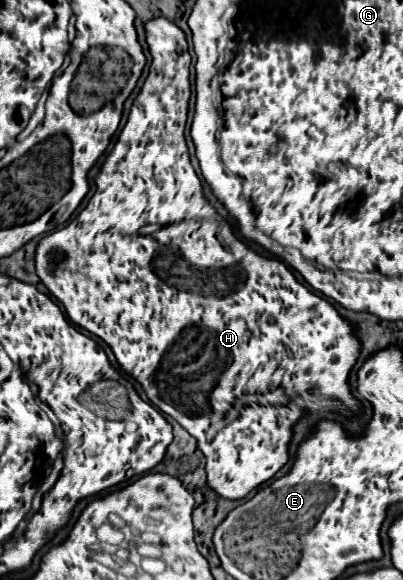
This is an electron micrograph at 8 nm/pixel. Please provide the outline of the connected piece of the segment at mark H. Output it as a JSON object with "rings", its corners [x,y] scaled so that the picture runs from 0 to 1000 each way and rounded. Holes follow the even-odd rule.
{"rings":[[[392,29],[392,33],[377,33],[362,40],[362,71],[372,78],[372,95],[377,95],[372,129],[362,133],[352,157],[342,160],[347,171],[333,171],[318,212],[308,216],[308,222],[288,243],[283,260],[263,271],[263,278],[258,278],[258,284],[238,305],[238,333],[218,347],[213,360],[199,364],[194,374],[174,381],[174,388],[114,405],[94,419],[89,471],[94,471],[99,484],[119,495],[119,502],[159,526],[174,553],[208,564],[213,571],[243,578],[248,584],[258,584],[278,598],[303,638],[313,645],[328,647],[352,664],[372,695],[387,698],[412,716],[422,716],[427,722],[437,722],[491,760],[491,774],[511,788],[516,836],[541,853],[551,853],[561,860],[600,860],[625,843],[635,843],[655,829],[675,826],[695,812],[695,805],[715,795],[715,764],[725,753],[720,736],[734,726],[734,719],[720,719],[715,698],[685,702],[670,695],[650,695],[655,688],[645,688],[645,681],[670,674],[680,664],[700,664],[700,671],[710,671],[710,681],[715,684],[725,681],[720,684],[725,695],[734,698],[734,691],[739,691],[739,702],[749,702],[749,698],[759,698],[764,705],[819,702],[824,688],[829,688],[829,705],[839,705],[849,712],[888,709],[893,695],[868,681],[859,650],[864,650],[864,643],[883,622],[883,612],[893,605],[893,591],[878,578],[878,564],[864,553],[854,553],[839,543],[839,536],[804,512],[774,505],[749,488],[739,488],[734,478],[725,474],[725,467],[695,447],[680,447],[680,443],[670,447],[670,443],[640,440],[635,433],[615,429],[586,405],[576,405],[571,391],[551,391],[556,381],[546,378],[536,360],[521,357],[521,350],[511,347],[511,340],[501,333],[501,316],[496,316],[496,309],[481,298],[481,288],[471,281],[462,236],[457,236],[457,216],[462,216],[462,202],[467,202],[467,171],[474,164],[471,112],[476,105],[467,90],[462,60],[427,36]],[[635,681],[645,691],[640,698],[610,691],[615,684],[635,684]]]}

